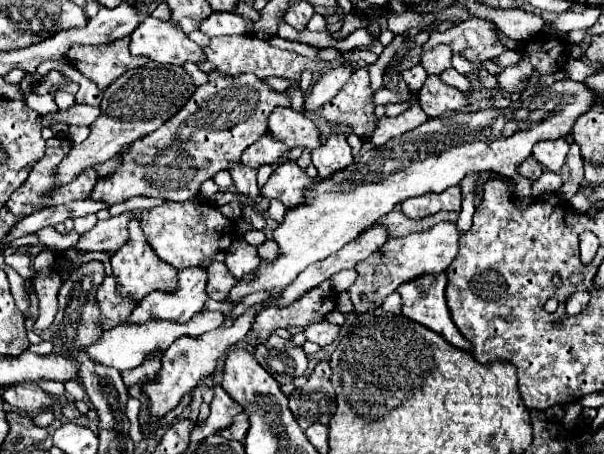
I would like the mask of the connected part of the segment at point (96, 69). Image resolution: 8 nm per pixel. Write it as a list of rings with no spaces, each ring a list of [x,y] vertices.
[[[117,39],[109,45],[97,47],[75,45],[69,49],[67,59],[75,69],[95,81],[101,91],[105,91],[127,69],[141,67],[149,61],[147,57],[133,57],[129,53],[129,39]]]

